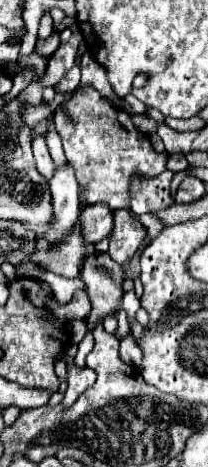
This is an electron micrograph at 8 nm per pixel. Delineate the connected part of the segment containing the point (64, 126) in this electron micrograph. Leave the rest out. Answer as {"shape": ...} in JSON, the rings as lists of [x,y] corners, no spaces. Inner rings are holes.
{"shape":[[[79,86],[67,100],[63,100],[57,106],[55,128],[63,140],[67,160],[75,166],[79,188],[87,190],[87,194],[81,196],[81,200],[85,200],[87,204],[105,202],[111,206],[111,210],[127,208],[131,204],[131,180],[133,178],[155,178],[166,170],[169,154],[167,152],[157,153],[151,146],[149,138],[131,138],[129,132],[121,126],[121,122],[117,118],[117,110],[93,86]]]}

